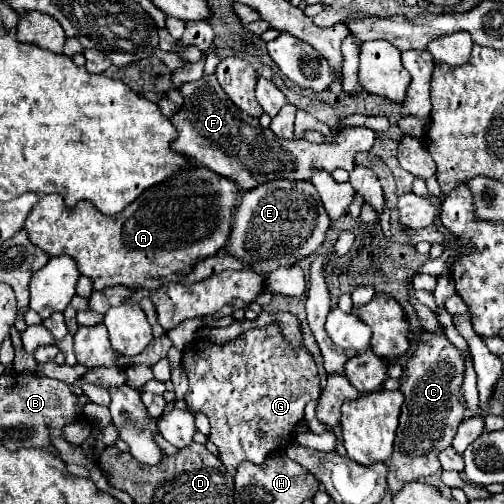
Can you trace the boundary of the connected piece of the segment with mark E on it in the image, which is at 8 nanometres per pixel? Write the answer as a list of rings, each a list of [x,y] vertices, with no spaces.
[[[272,180],[256,190],[244,192],[234,214],[228,252],[252,266],[254,272],[272,272],[278,266],[292,266],[312,254],[326,238],[330,218],[310,181]]]

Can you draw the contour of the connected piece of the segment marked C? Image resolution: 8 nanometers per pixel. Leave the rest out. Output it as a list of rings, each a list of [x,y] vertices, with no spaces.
[[[422,330],[416,336],[412,356],[404,364],[398,388],[404,394],[404,404],[394,454],[388,460],[388,484],[392,494],[402,490],[404,484],[428,478],[442,468],[438,454],[452,446],[456,428],[466,416],[466,402],[462,394],[464,372],[464,354],[446,338],[444,332],[436,334]]]

